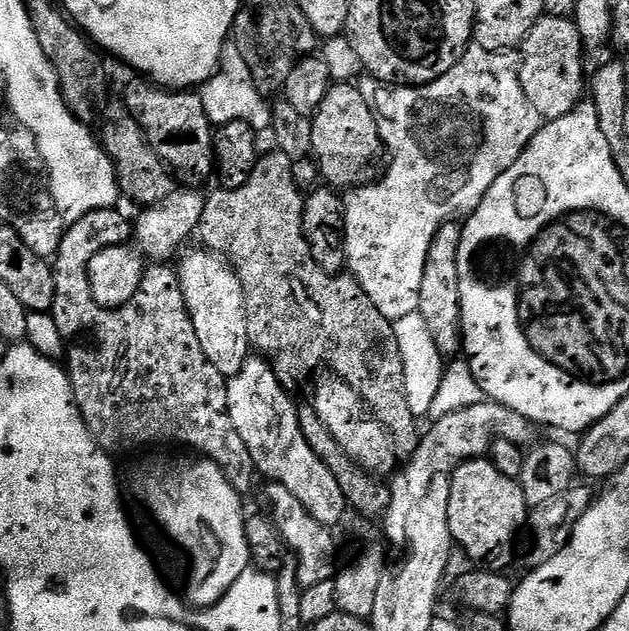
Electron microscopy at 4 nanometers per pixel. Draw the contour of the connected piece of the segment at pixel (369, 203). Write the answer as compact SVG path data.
M473 44L465 51L465 55L458 60L455 64L455 68L451 68L451 72L439 76L439 80L430 82L428 86L395 86L392 84L382 84L378 82L376 78L368 76L362 77L359 82L361 91L363 92L363 100L367 100L367 104L371 108L371 112L377 121L381 138L385 141L385 149L389 159L387 169L384 171L380 181L371 186L359 186L357 189L350 190L344 195L345 260L348 273L360 284L363 288L363 292L367 292L371 304L375 304L375 308L379 308L379 312L393 323L393 331L399 343L400 355L403 358L404 387L407 389L407 402L415 418L421 418L421 416L423 418L429 414L431 403L433 403L437 392L439 392L439 386L442 382L443 371L445 369L444 357L437 347L435 347L435 340L432 339L431 332L427 329L427 322L423 319L423 316L417 312L417 305L419 304L419 284L423 284L423 268L427 260L427 252L431 248L431 240L435 236L435 232L439 232L439 228L444 222L452 222L460 219L462 216L468 216L480 207L483 196L489 194L489 190L492 186L495 186L497 181L504 176L507 172L507 168L511 168L511 164L515 164L515 160L521 159L522 152L529 147L530 140L537 136L538 130L540 130L543 125L543 120L539 116L539 112L535 112L535 108L531 108L531 104L523 92L518 67L514 65L514 63L512 66L505 58L508 57L506 57L504 53L484 50L476 46L476 44Z

